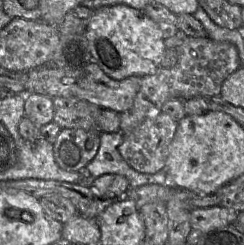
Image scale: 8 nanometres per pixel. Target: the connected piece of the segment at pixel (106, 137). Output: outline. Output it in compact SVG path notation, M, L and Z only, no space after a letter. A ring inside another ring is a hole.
M101 132L98 151L83 173L91 178L105 174L124 176L128 179L130 188L169 184L166 166L164 170L154 174L140 173L129 166L119 152L122 141L123 135L121 132Z

